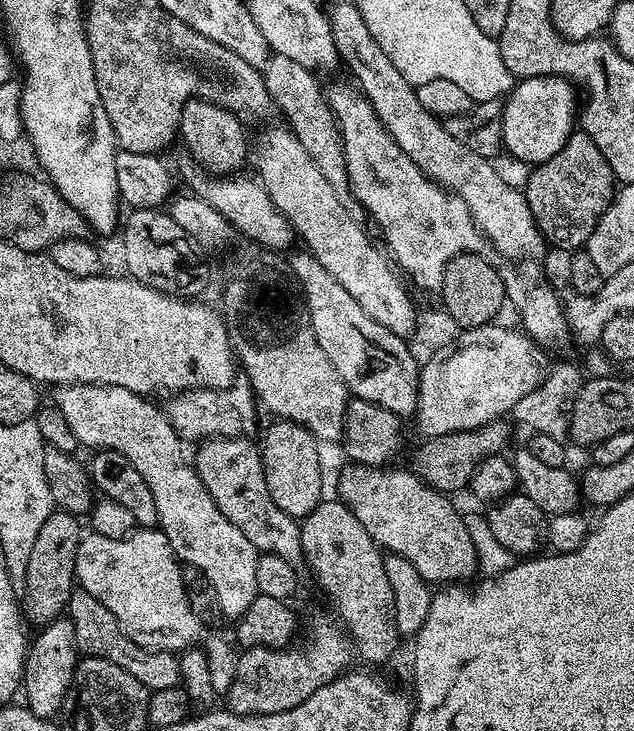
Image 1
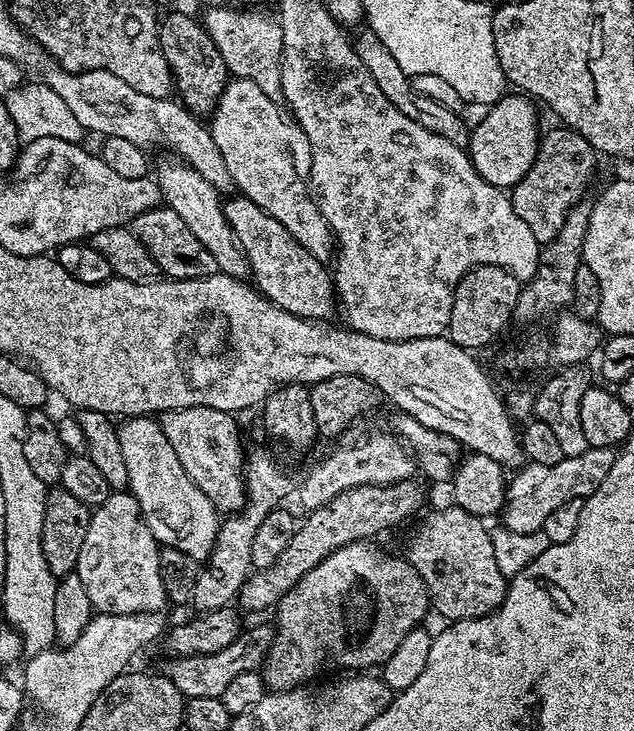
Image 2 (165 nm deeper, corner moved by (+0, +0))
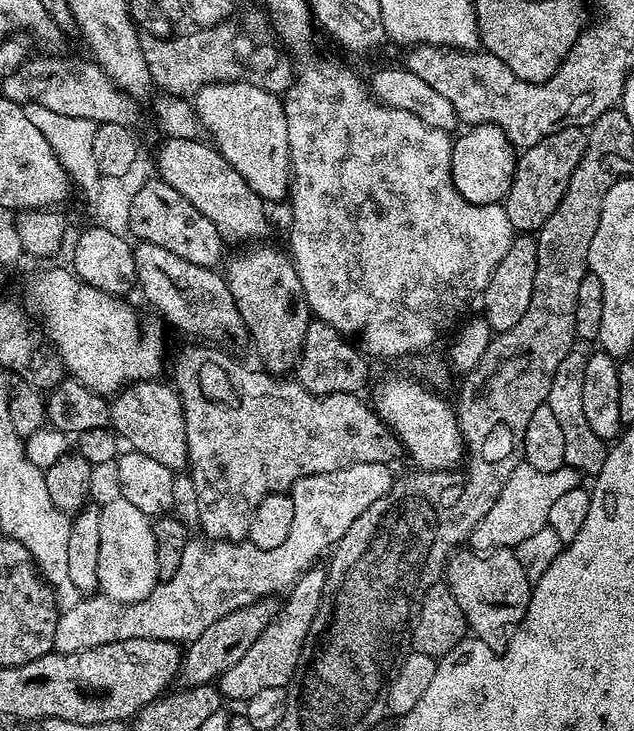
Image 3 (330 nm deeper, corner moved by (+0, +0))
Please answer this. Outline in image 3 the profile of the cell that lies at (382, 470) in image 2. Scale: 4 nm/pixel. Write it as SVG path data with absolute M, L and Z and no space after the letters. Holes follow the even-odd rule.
M355 464L346 466L342 470L334 470L317 476L303 476L290 490L294 502L294 523L290 525L290 534L282 546L274 546L274 550L262 550L258 546L247 542L234 540L218 540L209 542L207 539L189 539L186 550L182 553L182 563L174 578L160 580L156 589L146 598L133 604L123 604L112 600L103 594L92 594L82 598L78 606L61 612L58 626L54 630L54 649L65 654L70 652L85 652L88 648L106 646L110 642L122 642L126 638L158 638L159 640L174 640L177 642L190 642L210 622L218 622L226 614L238 610L242 606L250 606L257 600L275 597L275 592L283 593L291 589L292 585L309 568L317 563L320 555L327 553L354 526L354 518L366 510L386 490L390 490L394 479L393 469L387 464Z

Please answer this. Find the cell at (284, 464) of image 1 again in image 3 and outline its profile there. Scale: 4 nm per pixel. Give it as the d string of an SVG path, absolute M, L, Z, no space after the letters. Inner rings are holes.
M268 242L245 248L248 249L238 253L228 264L228 289L236 300L244 332L252 335L252 348L260 355L263 371L284 378L300 361L302 342L310 323L310 309L304 300L302 282L287 251L279 252Z

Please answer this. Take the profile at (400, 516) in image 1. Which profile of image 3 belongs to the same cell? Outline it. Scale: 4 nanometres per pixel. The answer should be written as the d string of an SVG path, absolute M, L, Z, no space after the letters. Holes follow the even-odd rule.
M498 548L487 554L475 550L457 550L448 558L446 583L454 594L466 618L471 635L493 646L503 646L516 632L526 610L534 587L526 576L511 548Z

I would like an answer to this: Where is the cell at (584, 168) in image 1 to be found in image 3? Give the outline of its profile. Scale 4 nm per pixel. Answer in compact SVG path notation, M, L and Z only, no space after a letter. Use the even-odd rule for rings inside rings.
M585 129L554 130L554 134L546 134L542 142L534 142L534 146L519 153L510 190L502 201L512 229L520 234L535 234L546 218L558 210L558 202L562 202L562 194L566 194L566 186L570 186L570 174L574 174L574 166L578 166L578 162L582 162L582 154L586 154L587 141Z

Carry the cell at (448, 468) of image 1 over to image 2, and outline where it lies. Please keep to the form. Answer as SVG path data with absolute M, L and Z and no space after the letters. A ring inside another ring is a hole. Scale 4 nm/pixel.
M411 479L397 484L354 486L354 490L346 490L330 498L330 502L311 509L307 513L308 517L297 527L294 538L290 538L290 543L282 552L282 558L278 558L274 566L253 571L248 577L238 597L239 607L249 608L252 612L275 609L280 599L334 550L347 544L371 541L376 538L372 536L379 532L410 519L424 504L424 492L416 483L415 479Z

